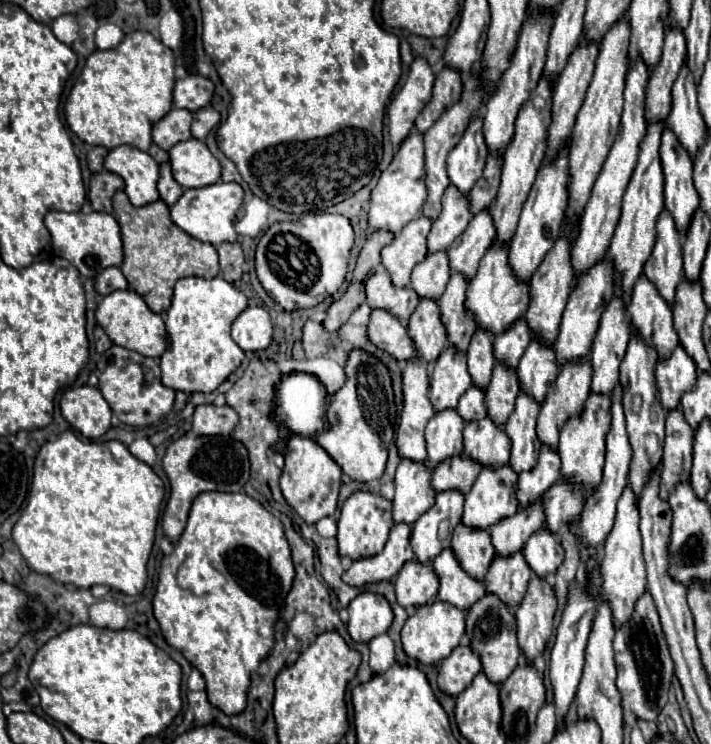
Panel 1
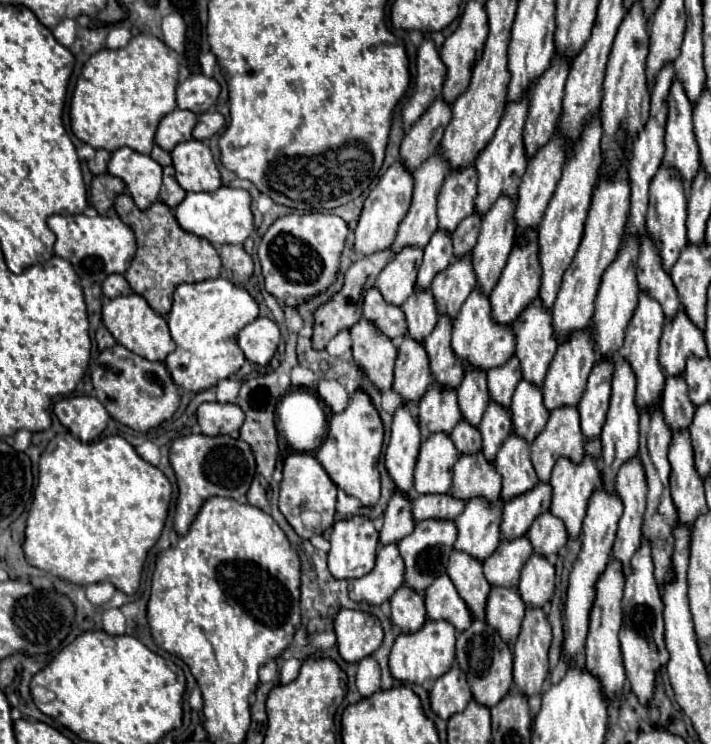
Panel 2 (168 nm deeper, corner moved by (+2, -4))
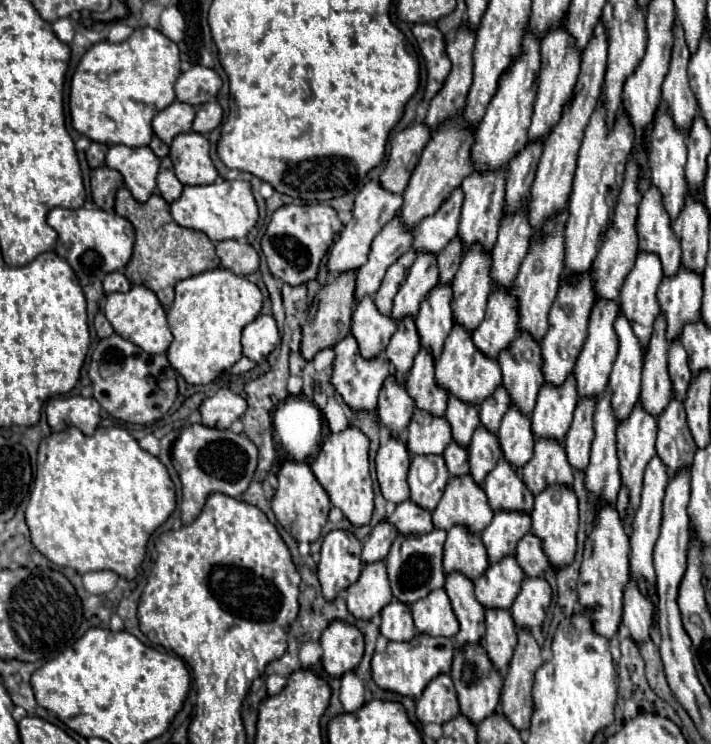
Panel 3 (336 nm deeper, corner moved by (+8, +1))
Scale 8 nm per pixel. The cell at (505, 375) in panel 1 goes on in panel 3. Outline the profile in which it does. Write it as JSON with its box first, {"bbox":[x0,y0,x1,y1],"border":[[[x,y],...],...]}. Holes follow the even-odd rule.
{"bbox":[468,425,502,485],"border":[[[480,425],[474,431],[472,443],[468,447],[468,463],[470,463],[472,479],[478,485],[482,485],[484,477],[492,471],[492,465],[496,465],[500,457],[502,457],[502,449],[500,449],[498,437]]]}

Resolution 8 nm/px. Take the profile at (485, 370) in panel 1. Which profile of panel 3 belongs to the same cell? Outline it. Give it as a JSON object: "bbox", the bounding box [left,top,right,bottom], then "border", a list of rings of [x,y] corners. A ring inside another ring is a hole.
{"bbox":[444,397,480,447],"border":[[[450,397],[444,417],[446,417],[446,421],[450,423],[450,429],[452,429],[452,441],[460,441],[460,445],[468,447],[470,439],[474,435],[474,429],[480,425],[478,409]]]}

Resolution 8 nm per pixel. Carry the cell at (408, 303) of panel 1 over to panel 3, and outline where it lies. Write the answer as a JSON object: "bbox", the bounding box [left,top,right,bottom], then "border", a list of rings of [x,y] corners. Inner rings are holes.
{"bbox":[352,297,396,359],"border":[[[364,297],[352,315],[352,337],[358,343],[360,355],[364,359],[380,357],[396,331],[396,321],[392,317],[382,315],[370,297]]]}

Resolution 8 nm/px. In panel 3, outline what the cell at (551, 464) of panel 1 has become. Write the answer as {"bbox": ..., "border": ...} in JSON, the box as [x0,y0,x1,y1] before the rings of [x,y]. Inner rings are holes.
{"bbox":[480,511,530,563],"border":[[[518,511],[494,513],[492,523],[480,535],[488,553],[488,561],[496,563],[500,561],[500,557],[508,557],[508,553],[514,553],[518,541],[528,531],[530,531],[530,515]]]}

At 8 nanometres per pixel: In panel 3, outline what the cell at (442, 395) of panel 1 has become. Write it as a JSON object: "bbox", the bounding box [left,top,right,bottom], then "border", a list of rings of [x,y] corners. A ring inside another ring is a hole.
{"bbox":[406,409,452,455],"border":[[[420,409],[414,411],[414,417],[408,425],[406,447],[414,455],[442,455],[452,441],[450,425],[444,417],[432,417]]]}

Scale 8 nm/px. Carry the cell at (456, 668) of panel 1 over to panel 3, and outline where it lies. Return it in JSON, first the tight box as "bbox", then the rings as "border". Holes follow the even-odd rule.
{"bbox":[416,675,460,725],"border":[[[438,675],[416,701],[416,717],[422,725],[446,723],[460,713],[454,683],[448,675]]]}

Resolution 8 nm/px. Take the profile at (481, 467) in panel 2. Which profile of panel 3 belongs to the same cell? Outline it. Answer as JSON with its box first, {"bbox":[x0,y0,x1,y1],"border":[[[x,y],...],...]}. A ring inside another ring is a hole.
{"bbox":[432,475,492,535],"border":[[[470,475],[452,477],[438,507],[432,511],[434,527],[444,531],[454,525],[462,525],[468,533],[478,535],[488,527],[488,521],[492,521],[492,509],[486,493]]]}

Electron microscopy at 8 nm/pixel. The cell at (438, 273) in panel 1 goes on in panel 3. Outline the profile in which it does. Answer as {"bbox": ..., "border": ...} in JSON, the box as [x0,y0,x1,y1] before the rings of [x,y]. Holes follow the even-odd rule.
{"bbox":[384,317,420,385],"border":[[[406,317],[398,323],[398,329],[384,351],[384,357],[392,365],[392,375],[396,377],[398,383],[404,385],[418,351],[420,351],[420,341],[418,341],[414,319]]]}

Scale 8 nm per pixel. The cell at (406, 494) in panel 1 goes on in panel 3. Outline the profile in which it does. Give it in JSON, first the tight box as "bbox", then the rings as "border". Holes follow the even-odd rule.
{"bbox":[360,521,398,565],"border":[[[386,521],[378,523],[374,527],[374,531],[370,533],[370,537],[364,541],[364,549],[360,555],[362,563],[368,565],[372,561],[384,561],[392,541],[396,539],[396,535],[398,535],[398,531],[390,523],[386,523]]]}

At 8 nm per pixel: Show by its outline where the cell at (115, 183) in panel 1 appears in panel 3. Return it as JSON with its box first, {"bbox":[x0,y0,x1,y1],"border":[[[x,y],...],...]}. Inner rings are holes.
{"bbox":[90,167,124,213],"border":[[[98,167],[90,175],[92,199],[100,209],[104,209],[108,213],[114,211],[114,195],[120,189],[120,185],[124,185],[124,179],[120,177],[118,171],[114,171],[110,167]]]}

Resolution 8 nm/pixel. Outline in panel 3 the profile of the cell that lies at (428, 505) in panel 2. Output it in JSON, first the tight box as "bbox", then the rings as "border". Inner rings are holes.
{"bbox":[386,501,434,533],"border":[[[412,501],[400,503],[396,511],[386,517],[386,521],[396,525],[398,533],[430,533],[434,529],[432,513],[414,505]]]}

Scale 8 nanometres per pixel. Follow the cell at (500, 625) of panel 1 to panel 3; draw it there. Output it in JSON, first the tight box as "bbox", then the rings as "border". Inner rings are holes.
{"bbox":[452,645,502,725],"border":[[[468,645],[462,651],[454,653],[454,663],[452,663],[452,681],[456,685],[458,693],[458,703],[460,703],[460,713],[468,717],[474,725],[480,725],[484,717],[490,717],[496,713],[498,703],[500,703],[500,691],[502,691],[502,677],[500,673],[492,667],[492,661],[488,659],[486,651],[482,645]]]}

